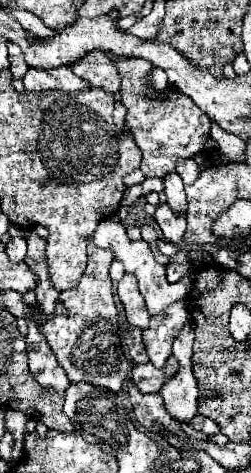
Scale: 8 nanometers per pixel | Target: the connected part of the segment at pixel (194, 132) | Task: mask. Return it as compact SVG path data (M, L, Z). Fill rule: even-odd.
M113 59L117 63L117 71L121 73L121 103L127 107L125 121L143 153L141 171L145 177L165 177L175 171L175 161L179 157L193 157L203 149L210 136L211 119L181 91L157 91L147 81L151 63L145 59Z

